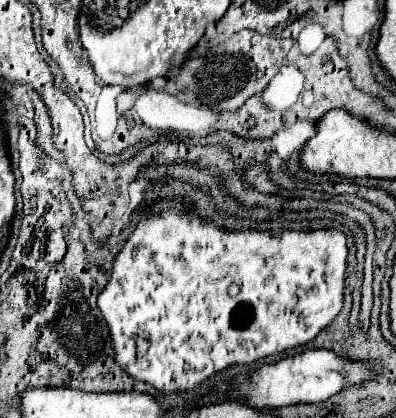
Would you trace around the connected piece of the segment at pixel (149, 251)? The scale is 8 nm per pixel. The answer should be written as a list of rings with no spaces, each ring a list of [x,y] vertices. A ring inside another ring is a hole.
[[[184,197],[152,199],[146,207],[142,207],[140,221],[138,221],[136,229],[130,233],[130,237],[126,239],[120,253],[114,257],[114,267],[112,267],[110,279],[98,295],[98,307],[104,315],[106,327],[110,331],[114,363],[118,367],[122,367],[122,371],[128,377],[132,377],[134,381],[144,381],[144,383],[152,385],[156,391],[160,391],[162,395],[178,395],[178,393],[194,391],[202,381],[206,381],[214,373],[220,373],[234,365],[248,365],[252,361],[270,357],[274,353],[284,353],[298,345],[306,345],[322,329],[332,325],[336,315],[342,311],[344,283],[346,283],[346,257],[348,257],[346,235],[336,229],[318,229],[318,231],[290,231],[290,229],[280,231],[278,229],[278,233],[250,231],[250,229],[234,231],[234,229],[222,229],[222,227],[208,223],[208,219],[202,217],[192,205],[186,205]],[[232,285],[238,289],[236,295],[230,295]]]

